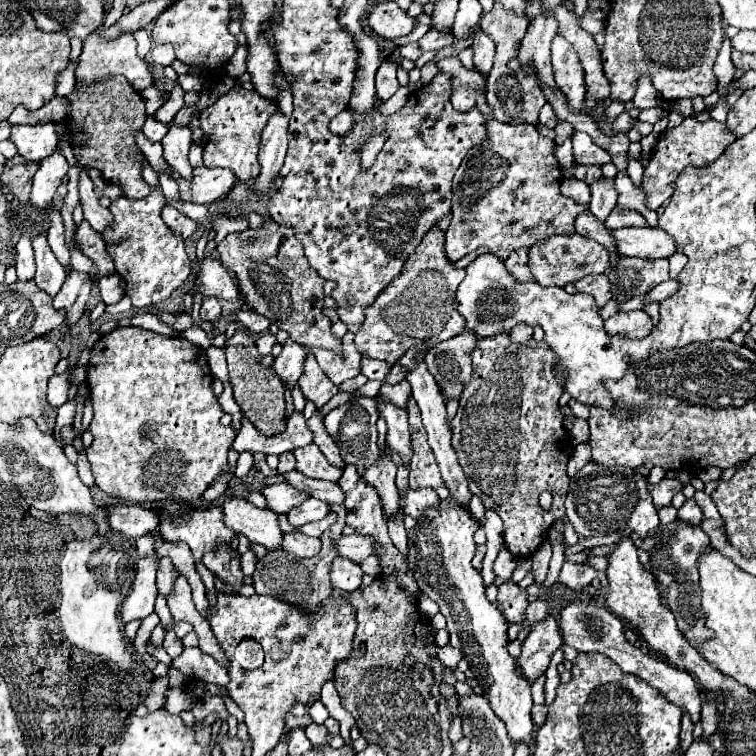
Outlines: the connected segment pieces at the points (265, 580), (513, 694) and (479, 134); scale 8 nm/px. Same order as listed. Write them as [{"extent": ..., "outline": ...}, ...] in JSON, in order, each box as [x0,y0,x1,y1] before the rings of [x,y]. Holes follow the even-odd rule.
[{"extent":[254,506,346,616],"outline":[[[330,506],[334,512],[338,512],[338,526],[330,526],[324,534],[322,534],[322,550],[318,556],[306,560],[306,558],[292,558],[292,554],[288,554],[286,550],[274,550],[268,552],[264,558],[258,560],[256,570],[254,570],[254,590],[256,594],[266,594],[278,600],[284,600],[286,604],[292,604],[294,608],[298,608],[300,612],[304,612],[306,616],[316,616],[316,612],[320,612],[322,604],[326,600],[332,598],[332,580],[330,580],[330,572],[332,572],[332,562],[336,556],[336,540],[342,536],[342,530],[346,526],[346,512],[344,506]]]},{"extent":[408,498,534,744],"outline":[[[452,498],[440,502],[440,512],[428,510],[426,516],[418,520],[414,530],[408,530],[408,568],[416,576],[420,584],[420,592],[428,594],[444,614],[450,632],[450,644],[460,646],[464,658],[470,662],[470,670],[480,682],[484,692],[488,694],[490,706],[496,716],[506,724],[508,736],[512,742],[530,744],[534,740],[534,722],[530,716],[532,710],[532,694],[530,684],[520,676],[520,668],[516,658],[512,658],[506,650],[508,638],[508,622],[502,612],[490,604],[486,596],[486,586],[482,582],[480,572],[472,566],[472,556],[476,552],[474,532],[478,530],[478,522],[470,518],[470,514],[460,508]]]},{"extent":[268,72,486,332],"outline":[[[439,72],[438,76],[436,76],[430,84],[426,84],[426,86],[414,90],[414,92],[408,96],[406,104],[404,104],[396,114],[384,116],[382,112],[378,112],[380,104],[382,104],[382,100],[376,100],[376,104],[372,106],[372,112],[356,112],[354,108],[348,108],[348,110],[352,112],[352,116],[354,116],[354,126],[352,126],[350,132],[346,132],[346,134],[342,136],[344,144],[340,144],[340,148],[338,148],[336,152],[334,152],[334,150],[332,150],[332,152],[330,152],[330,150],[324,150],[324,142],[312,140],[310,144],[304,144],[304,146],[300,148],[298,156],[296,156],[294,168],[292,168],[290,174],[284,178],[282,188],[280,188],[278,192],[274,192],[274,196],[270,198],[270,206],[268,206],[272,220],[278,222],[278,224],[284,224],[284,226],[290,226],[290,228],[294,230],[296,238],[304,244],[304,256],[308,258],[308,264],[310,264],[322,278],[332,278],[332,280],[338,284],[338,288],[334,290],[332,298],[334,298],[336,304],[338,304],[338,316],[340,316],[340,320],[348,324],[348,330],[350,330],[350,332],[358,332],[360,324],[364,322],[364,310],[366,310],[366,308],[376,300],[376,296],[392,282],[392,278],[400,276],[400,272],[402,272],[402,268],[404,268],[408,256],[410,256],[412,252],[416,252],[416,246],[420,244],[420,240],[424,238],[424,234],[426,234],[438,220],[442,220],[444,216],[450,214],[450,204],[452,204],[452,178],[454,178],[454,174],[456,174],[456,170],[458,170],[462,158],[466,156],[466,152],[468,152],[470,148],[474,148],[476,144],[480,144],[480,142],[484,140],[484,136],[486,136],[486,130],[484,130],[484,116],[482,116],[478,110],[471,110],[470,112],[466,112],[466,114],[462,114],[462,112],[456,112],[456,110],[452,108],[452,104],[450,104],[450,76],[443,72]],[[376,134],[386,134],[386,142],[384,142],[384,148],[380,150],[380,154],[378,154],[378,158],[376,158],[376,164],[374,164],[370,170],[364,170],[364,168],[360,168],[360,152],[362,152],[364,144],[366,144],[372,136],[376,136]]]}]

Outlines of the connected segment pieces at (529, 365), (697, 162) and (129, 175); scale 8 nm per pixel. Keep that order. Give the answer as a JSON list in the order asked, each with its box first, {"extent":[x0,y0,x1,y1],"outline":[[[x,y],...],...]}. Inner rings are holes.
[{"extent":[450,332,572,560],"outline":[[[500,332],[500,334],[496,334],[496,336],[480,338],[480,340],[478,340],[478,344],[476,344],[476,348],[474,348],[474,352],[472,352],[472,362],[474,362],[472,380],[466,384],[464,394],[462,394],[462,398],[460,398],[458,412],[456,412],[456,416],[454,416],[452,424],[450,424],[450,428],[452,428],[452,446],[454,446],[456,454],[458,454],[460,466],[464,468],[464,474],[468,476],[468,486],[470,486],[472,494],[478,494],[478,496],[482,498],[482,504],[484,504],[486,508],[494,510],[494,512],[502,518],[502,522],[504,522],[504,544],[506,544],[506,548],[508,548],[508,550],[512,552],[512,556],[518,558],[518,560],[520,560],[520,558],[530,558],[530,556],[538,550],[538,546],[548,538],[548,530],[550,530],[550,526],[554,524],[554,520],[556,520],[556,518],[564,518],[564,498],[566,498],[568,484],[570,484],[570,478],[568,478],[568,474],[566,474],[566,464],[568,464],[568,458],[570,458],[570,452],[568,452],[568,450],[572,450],[572,442],[568,440],[570,436],[568,436],[568,432],[566,432],[564,426],[562,426],[564,414],[562,414],[562,410],[560,410],[560,406],[558,406],[558,400],[560,400],[560,396],[564,394],[564,388],[562,388],[560,380],[554,376],[553,371],[558,359],[544,340],[537,342],[534,338],[531,338],[523,344],[516,344],[516,342],[510,340],[508,332]],[[546,490],[554,496],[550,510],[544,510],[544,508],[538,504],[540,494],[546,492]]]},{"extent":[642,118,736,210],"outline":[[[684,118],[684,122],[678,128],[666,130],[658,136],[658,144],[656,150],[644,170],[644,182],[642,188],[646,192],[646,206],[650,210],[658,210],[662,206],[664,200],[660,200],[660,188],[664,188],[664,192],[668,192],[668,196],[672,196],[672,190],[676,186],[676,176],[688,168],[688,166],[696,166],[696,168],[704,168],[708,164],[712,164],[724,150],[728,144],[732,144],[736,138],[732,136],[732,132],[726,128],[726,124],[720,124],[716,120],[708,120],[708,122],[698,122],[696,118]]]},{"extent":[70,76,152,200],"outline":[[[108,76],[88,88],[76,88],[70,96],[70,132],[84,132],[84,146],[76,152],[78,162],[100,170],[106,184],[116,184],[122,196],[142,200],[152,192],[152,186],[144,182],[142,168],[146,158],[136,146],[136,132],[142,130],[146,120],[146,106],[140,92],[136,92],[124,76]]]}]

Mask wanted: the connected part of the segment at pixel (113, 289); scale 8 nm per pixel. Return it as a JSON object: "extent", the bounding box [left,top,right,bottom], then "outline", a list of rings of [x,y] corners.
{"extent":[98,274,124,304],"outline":[[[116,274],[100,278],[98,280],[98,288],[100,288],[104,304],[116,304],[124,296],[124,286],[120,282],[120,276],[116,276]]]}

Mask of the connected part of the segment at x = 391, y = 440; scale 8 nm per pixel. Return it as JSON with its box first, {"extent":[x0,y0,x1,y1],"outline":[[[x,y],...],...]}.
{"extent":[378,402,412,468],"outline":[[[378,402],[378,412],[388,424],[388,444],[396,450],[402,458],[404,468],[408,468],[408,456],[412,456],[412,442],[410,442],[410,428],[408,428],[408,412],[394,404]]]}

